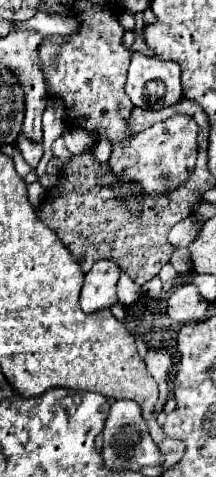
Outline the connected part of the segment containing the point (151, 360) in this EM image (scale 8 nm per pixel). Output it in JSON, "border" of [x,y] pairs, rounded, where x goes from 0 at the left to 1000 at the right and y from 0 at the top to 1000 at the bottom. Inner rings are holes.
{"border":[[[690,732],[676,748],[671,763],[681,763],[681,776],[690,784],[718,792],[727,809],[736,809],[736,843],[718,847],[718,860],[708,860],[708,876],[727,876],[745,868],[745,855],[764,851],[773,843],[773,830],[782,830],[782,813],[773,805],[778,771],[806,763],[801,748],[778,740],[750,740]]]}

